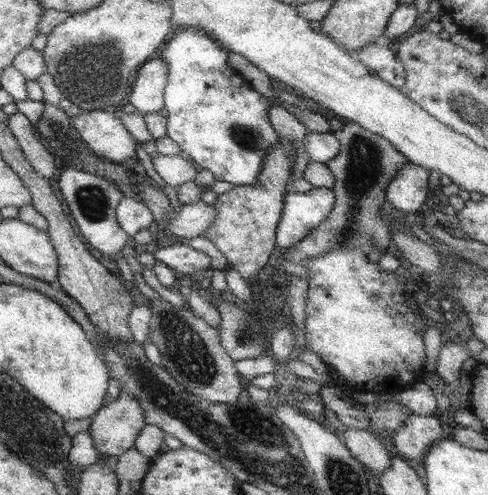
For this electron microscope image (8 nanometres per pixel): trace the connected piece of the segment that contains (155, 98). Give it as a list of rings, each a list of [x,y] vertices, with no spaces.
[[[158,58],[146,62],[138,72],[129,103],[135,106],[143,117],[144,114],[160,112],[165,106],[163,96],[167,86],[167,67],[168,64],[162,58]]]

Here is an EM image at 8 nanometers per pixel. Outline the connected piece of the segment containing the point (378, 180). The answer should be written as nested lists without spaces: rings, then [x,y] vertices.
[[[347,121],[340,130],[332,133],[338,138],[341,149],[340,153],[326,164],[334,175],[331,214],[326,222],[314,229],[305,240],[290,247],[284,259],[303,266],[308,257],[322,255],[326,251],[362,249],[369,254],[374,249],[385,252],[392,244],[392,234],[382,219],[381,209],[387,200],[390,182],[398,174],[398,170],[408,164],[408,159],[386,137],[366,130],[358,123]]]

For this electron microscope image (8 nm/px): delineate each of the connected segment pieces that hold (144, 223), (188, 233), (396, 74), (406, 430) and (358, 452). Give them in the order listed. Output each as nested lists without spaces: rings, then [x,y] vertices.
[[[122,197],[122,202],[118,207],[120,225],[129,238],[136,236],[138,231],[148,229],[155,221],[152,211],[134,197]]]
[[[203,201],[183,205],[179,214],[170,218],[170,221],[162,223],[163,228],[168,232],[184,238],[204,236],[204,231],[210,229],[211,223],[215,220],[216,208]]]
[[[370,43],[352,54],[355,59],[365,63],[370,71],[378,74],[380,79],[402,91],[406,83],[404,65],[391,49]]]
[[[412,414],[394,434],[393,444],[402,458],[416,460],[418,464],[423,464],[429,449],[445,436],[438,419]]]
[[[347,428],[343,434],[347,447],[353,452],[357,460],[366,466],[366,469],[376,472],[380,478],[380,472],[386,471],[392,465],[392,456],[384,448],[376,436],[364,430]]]

